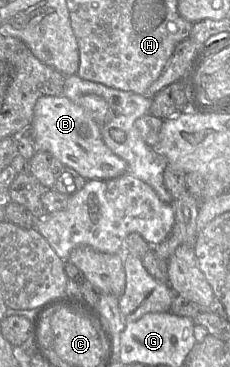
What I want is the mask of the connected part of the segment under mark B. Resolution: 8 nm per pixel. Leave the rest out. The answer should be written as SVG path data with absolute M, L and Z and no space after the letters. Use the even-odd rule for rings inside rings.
M64 95L40 97L34 107L31 127L36 151L50 153L86 180L110 180L128 173L127 163L106 146L90 114Z

